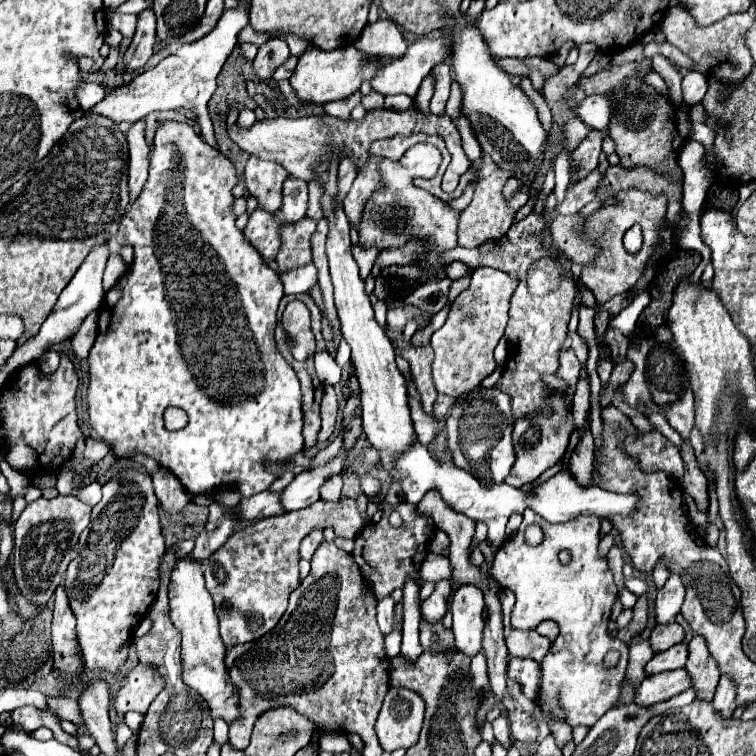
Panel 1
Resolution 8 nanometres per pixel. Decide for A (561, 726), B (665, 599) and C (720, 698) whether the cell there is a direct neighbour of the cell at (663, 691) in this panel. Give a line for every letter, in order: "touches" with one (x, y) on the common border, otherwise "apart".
A: apart
B: apart
C: apart

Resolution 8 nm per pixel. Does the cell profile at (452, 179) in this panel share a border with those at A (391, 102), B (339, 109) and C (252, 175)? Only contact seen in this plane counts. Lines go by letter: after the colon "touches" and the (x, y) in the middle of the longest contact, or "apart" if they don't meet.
A: touches (401, 109)
B: touches (335, 117)
C: touches (272, 161)

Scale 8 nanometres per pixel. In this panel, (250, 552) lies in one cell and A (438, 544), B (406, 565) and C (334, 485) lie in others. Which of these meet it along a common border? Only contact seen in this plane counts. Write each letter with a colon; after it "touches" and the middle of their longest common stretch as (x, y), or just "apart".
A: apart
B: touches (359, 533)
C: touches (329, 501)

